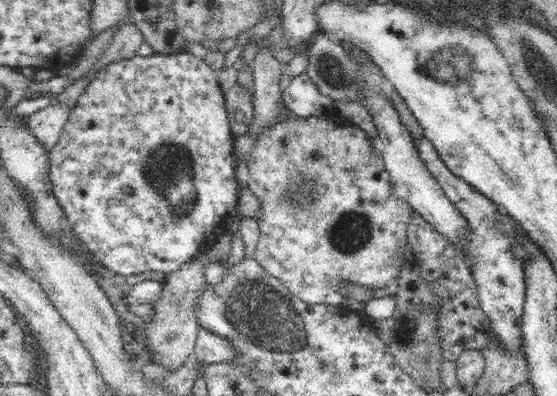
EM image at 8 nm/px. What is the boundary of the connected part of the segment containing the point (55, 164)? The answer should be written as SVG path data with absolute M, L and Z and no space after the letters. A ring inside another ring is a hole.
M193 50L189 52L177 52L177 54L155 54L153 58L133 56L133 60L113 62L103 72L97 74L97 78L91 82L85 94L79 96L79 102L69 114L69 120L61 132L61 140L57 146L49 150L49 182L53 186L53 194L59 200L61 208L67 214L67 220L73 226L73 234L93 252L95 260L109 272L125 278L127 274L139 274L149 270L161 270L161 272L175 272L183 264L191 262L197 254L207 252L217 240L227 234L227 226L233 222L233 218L239 214L239 192L241 186L235 178L235 136L231 132L231 120L227 112L229 98L223 96L219 88L219 76L213 68L205 64L205 60L199 60L193 56Z

